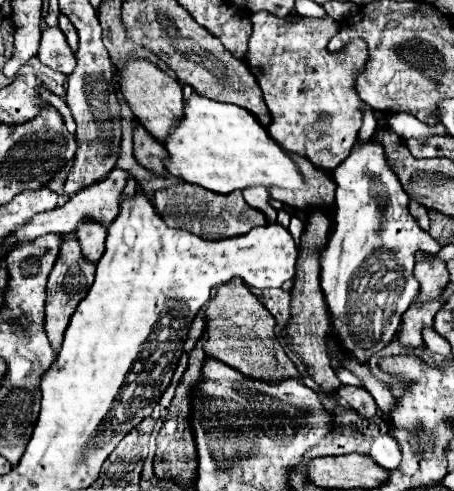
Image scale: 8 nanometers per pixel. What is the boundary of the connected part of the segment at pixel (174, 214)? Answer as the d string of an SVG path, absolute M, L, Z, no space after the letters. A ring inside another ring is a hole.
M177 184L167 190L155 192L155 208L163 216L163 220L173 228L185 228L205 240L221 240L229 236L239 236L249 232L255 226L267 224L265 214L249 208L241 192L231 192L229 196L219 196L217 192L209 192L205 188L197 188L193 184Z

